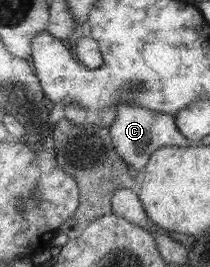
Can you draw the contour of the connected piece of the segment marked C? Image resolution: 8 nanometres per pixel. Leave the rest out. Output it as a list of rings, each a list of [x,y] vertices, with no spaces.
[[[119,103],[116,106],[116,116],[110,130],[114,149],[117,150],[118,156],[122,158],[123,163],[129,169],[137,172],[137,177],[142,173],[143,168],[149,162],[150,155],[156,149],[167,147],[168,145],[188,146],[186,137],[183,137],[178,132],[173,115],[157,113],[137,105]]]

